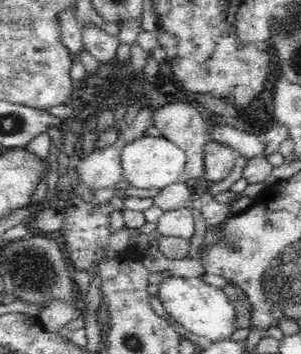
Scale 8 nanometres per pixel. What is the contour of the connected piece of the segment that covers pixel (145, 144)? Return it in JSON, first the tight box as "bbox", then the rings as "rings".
{"bbox":[121,137,187,189],"rings":[[[141,137],[123,147],[121,164],[123,176],[137,189],[163,189],[175,183],[187,163],[187,155],[180,147],[163,137]]]}

